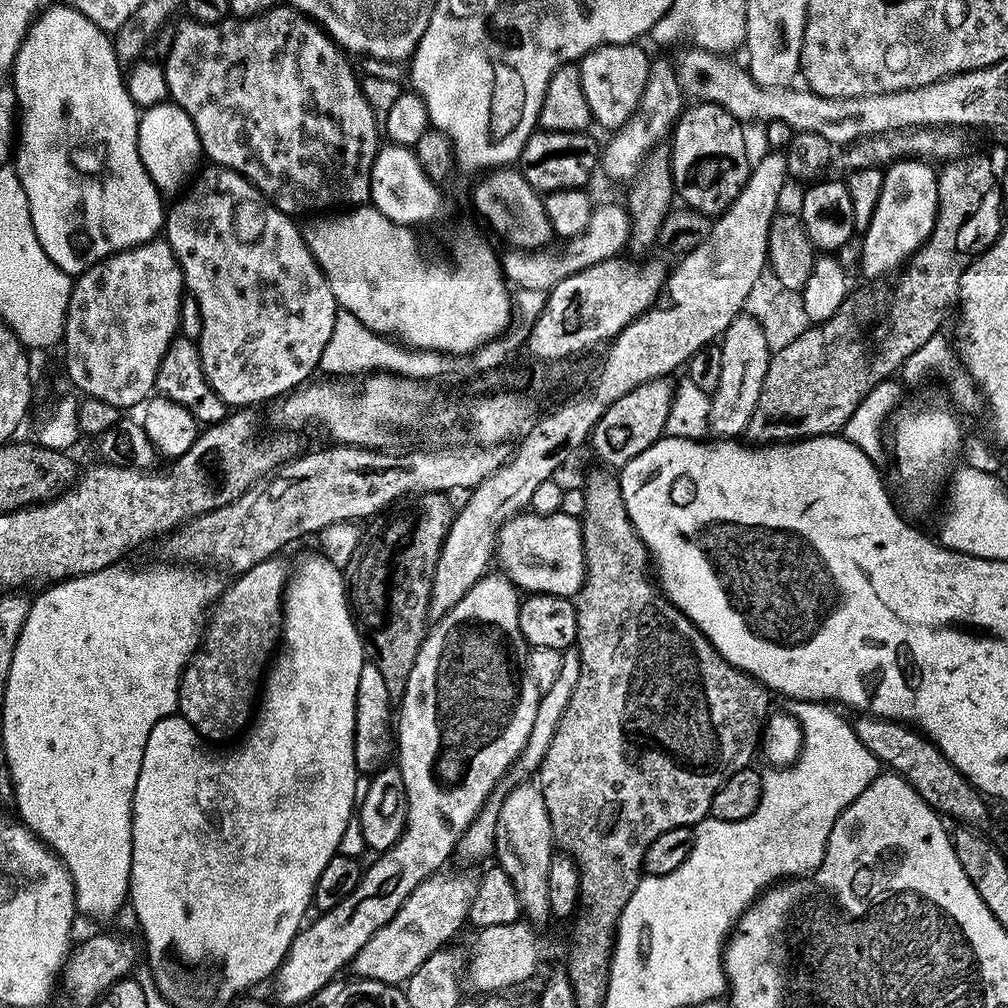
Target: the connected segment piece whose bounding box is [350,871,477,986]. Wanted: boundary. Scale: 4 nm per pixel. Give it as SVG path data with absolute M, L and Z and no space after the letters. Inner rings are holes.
M448 872L426 878L402 902L398 914L366 942L350 965L359 979L403 985L432 954L443 949L448 939L468 920L468 911L476 893L477 881L464 872Z

